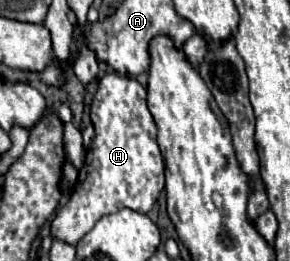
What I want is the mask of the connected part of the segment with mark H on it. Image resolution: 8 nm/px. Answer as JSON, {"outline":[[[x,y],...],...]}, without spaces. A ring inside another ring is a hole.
{"outline":[[[111,72],[99,80],[91,104],[95,138],[87,150],[83,168],[69,202],[51,220],[53,238],[77,244],[95,222],[121,208],[147,214],[165,186],[165,164],[157,146],[157,128],[147,108],[147,90],[129,76]]]}

